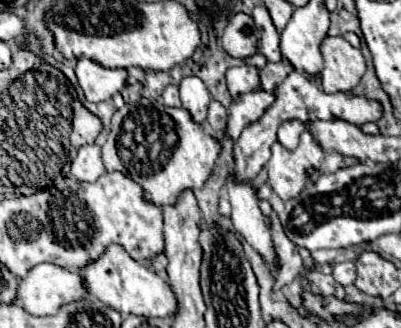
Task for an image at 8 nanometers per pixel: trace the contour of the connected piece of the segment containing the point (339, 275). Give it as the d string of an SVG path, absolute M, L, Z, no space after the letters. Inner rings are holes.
M343 261L333 265L333 277L341 285L353 285L355 283L355 263Z

